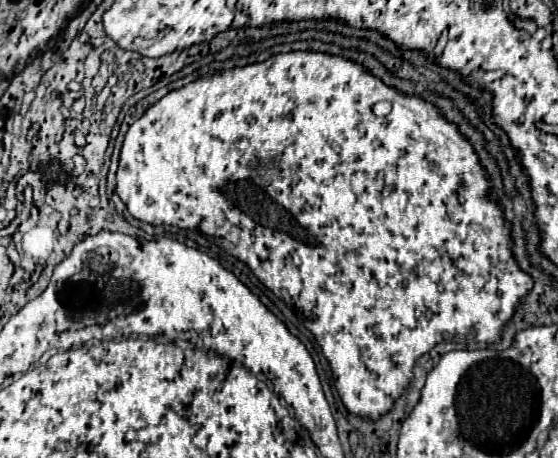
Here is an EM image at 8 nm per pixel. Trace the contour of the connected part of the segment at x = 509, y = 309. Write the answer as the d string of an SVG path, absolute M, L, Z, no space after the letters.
M313 50L281 52L265 62L199 76L183 88L167 92L129 126L121 146L115 192L133 218L153 226L169 224L185 230L199 230L201 234L211 236L227 254L245 262L273 294L279 296L281 288L285 288L293 298L295 310L303 314L305 328L315 336L329 360L333 382L345 408L365 420L379 420L391 412L395 398L399 398L411 382L417 358L443 342L445 334L465 334L469 328L477 328L477 342L499 342L503 328L509 324L535 282L533 276L519 268L511 252L511 224L505 220L501 206L489 198L491 178L481 166L475 148L459 128L453 122L447 122L441 110L431 102L425 102L421 96L407 96L397 88L383 84L363 64L347 62L347 58L335 54Z

